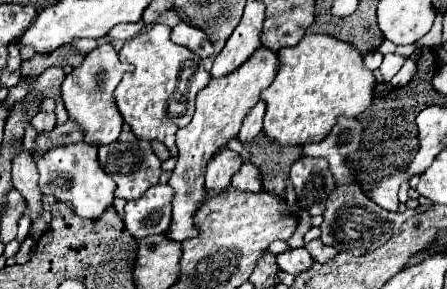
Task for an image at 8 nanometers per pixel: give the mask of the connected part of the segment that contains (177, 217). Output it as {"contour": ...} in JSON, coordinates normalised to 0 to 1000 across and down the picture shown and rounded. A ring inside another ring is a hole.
{"contour":[[[582,159],[573,180],[564,180],[564,194],[541,228],[532,228],[523,249],[497,270],[474,270],[470,291],[438,325],[434,401],[425,429],[403,443],[403,457],[394,464],[394,505],[403,533],[376,630],[389,651],[385,782],[371,810],[380,830],[407,837],[438,817],[434,740],[447,713],[447,685],[456,664],[456,574],[465,567],[465,547],[483,519],[501,512],[506,491],[532,464],[541,415],[564,381],[564,367],[573,367],[573,353],[582,346],[582,318],[600,304],[600,291],[609,291],[622,235],[626,235],[626,201],[617,194],[617,180],[609,180],[595,159]]]}

